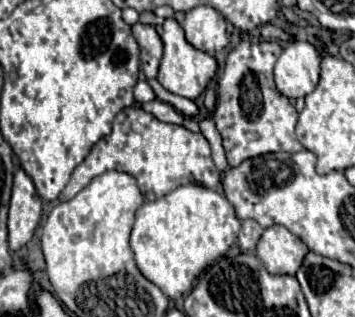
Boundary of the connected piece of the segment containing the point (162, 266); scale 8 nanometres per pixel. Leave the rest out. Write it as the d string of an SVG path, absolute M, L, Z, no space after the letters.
M185 184L159 200L145 202L137 210L131 248L145 278L173 300L191 292L199 272L237 242L239 230L241 220L237 218L233 204L221 192L197 184Z

